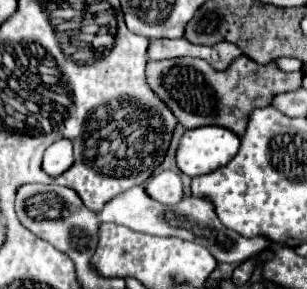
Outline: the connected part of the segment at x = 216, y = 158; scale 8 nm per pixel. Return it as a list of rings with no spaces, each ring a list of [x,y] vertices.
[[[200,126],[184,132],[176,162],[184,174],[196,178],[226,166],[236,156],[238,148],[240,138],[228,128]]]

